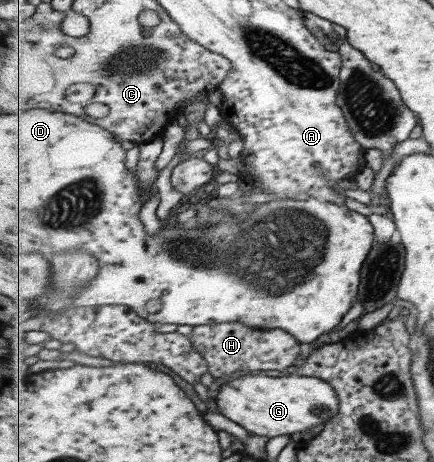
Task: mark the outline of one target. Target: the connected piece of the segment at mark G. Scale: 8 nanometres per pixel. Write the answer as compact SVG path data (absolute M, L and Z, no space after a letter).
M249 373L226 384L221 383L216 395L218 401L214 409L220 408L218 412L222 416L228 416L254 434L269 438L306 432L314 426L324 425L340 411L339 394L332 383L296 373L280 377Z

